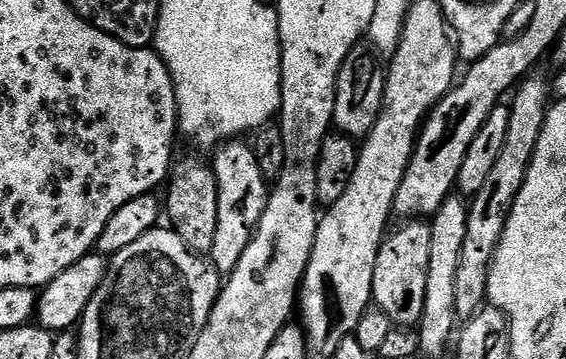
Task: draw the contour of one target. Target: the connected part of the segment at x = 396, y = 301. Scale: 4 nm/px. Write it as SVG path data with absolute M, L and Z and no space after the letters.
M408 219L384 238L374 263L372 299L396 327L416 327L426 304L426 271L430 267L430 224L424 219Z

